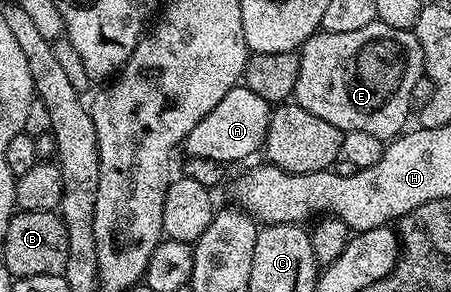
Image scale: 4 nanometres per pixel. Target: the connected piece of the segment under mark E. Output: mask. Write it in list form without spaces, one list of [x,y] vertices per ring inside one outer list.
[[[381,20],[370,22],[370,26],[362,26],[358,30],[349,30],[347,34],[317,30],[299,48],[298,55],[300,65],[294,100],[310,110],[310,114],[330,122],[330,126],[338,126],[343,133],[362,130],[362,134],[374,134],[374,138],[385,142],[401,135],[409,127],[408,115],[414,112],[414,88],[425,77],[426,49],[418,42],[415,31],[386,26]]]

